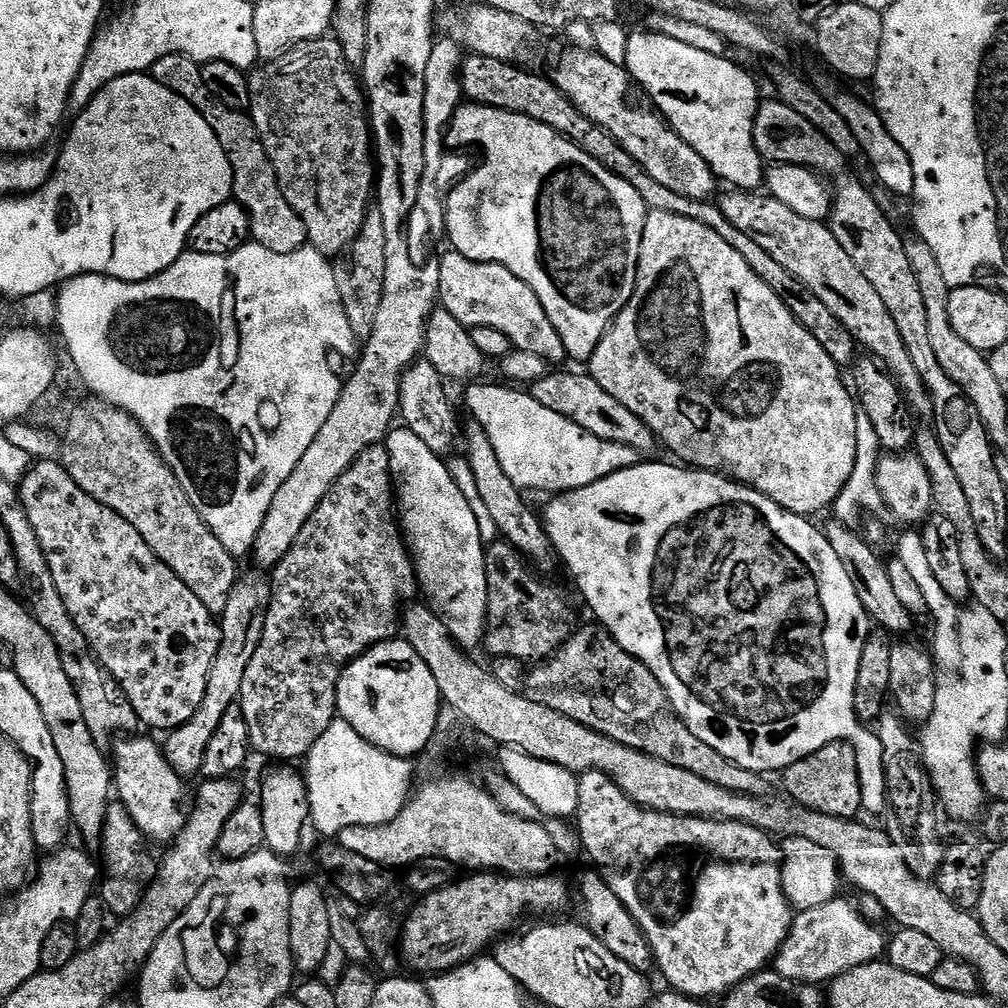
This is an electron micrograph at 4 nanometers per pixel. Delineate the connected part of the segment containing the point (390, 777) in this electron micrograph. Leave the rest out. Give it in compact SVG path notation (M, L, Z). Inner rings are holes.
M339 718L333 720L332 725L314 742L314 746L308 751L306 765L308 774L306 781L308 786L310 822L312 826L324 835L324 838L336 838L344 829L350 826L362 826L377 828L386 822L398 818L398 814L408 804L408 797L414 791L414 768L413 761L407 757L391 755L378 746L366 742L354 726L350 726L345 720Z

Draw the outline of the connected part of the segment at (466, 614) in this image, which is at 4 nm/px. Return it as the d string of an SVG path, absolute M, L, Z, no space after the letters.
M396 426L386 437L386 447L390 454L390 470L394 485L394 504L398 509L398 523L408 545L412 563L416 566L419 591L428 607L435 610L438 618L446 622L446 630L465 650L479 649L484 638L484 627L488 621L488 587L486 586L486 566L484 554L486 546L479 538L477 521L466 498L455 485L448 464L418 434L409 428Z

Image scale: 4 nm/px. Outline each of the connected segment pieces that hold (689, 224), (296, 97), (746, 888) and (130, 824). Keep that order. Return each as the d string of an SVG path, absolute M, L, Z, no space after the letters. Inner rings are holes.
M649 211L644 219L634 294L598 342L594 354L586 362L586 368L607 394L622 402L623 406L649 427L657 441L661 445L664 443L677 456L675 459L681 465L705 472L719 472L737 484L758 490L788 512L812 518L815 517L815 512L820 512L823 508L831 509L854 468L858 443L857 437L852 437L854 400L849 385L840 381L841 369L826 354L826 350L818 346L816 339L797 322L791 310L780 301L778 294L774 294L774 290L770 290L770 286L766 286L766 282L762 282L762 278L758 278L750 266L746 266L746 258L742 258L742 254L738 254L730 242L722 242L714 230L702 226L702 222L694 222L669 212Z
M321 38L295 44L287 52L282 52L272 60L261 63L251 69L248 76L248 90L250 92L250 102L248 103L248 115L252 117L254 126L260 135L262 146L270 158L270 162L276 171L276 177L280 179L280 188L284 192L286 202L302 218L306 226L308 244L311 247L323 252L329 258L336 258L341 255L340 251L351 249L352 243L356 241L356 235L364 228L364 218L370 210L370 201L374 196L374 141L370 131L370 117L366 111L366 93L361 81L352 77L353 69L348 60L344 57L344 51L340 49L340 44L334 38Z
M582 772L578 776L578 810L574 817L574 827L580 834L580 842L583 851L593 860L604 881L614 890L618 902L626 906L626 910L634 918L634 922L640 928L646 938L646 942L652 951L652 959L655 967L660 968L664 980L669 989L679 992L681 996L687 996L701 1002L707 1001L707 996L723 997L732 988L738 986L746 978L750 978L756 972L763 972L775 961L784 940L792 929L794 909L788 903L786 894L782 890L780 874L781 849L777 841L767 832L755 828L749 824L742 824L739 820L705 820L699 816L674 816L670 812L650 812L646 808L634 803L627 794L606 774L601 772Z
M119 802L109 803L102 841L108 877L105 880L103 877L98 888L98 895L103 900L105 909L113 917L114 915L116 918L126 917L134 909L140 907L140 899L144 897L145 890L154 882L158 860L157 857L154 858L148 853L147 846L149 847L146 838L138 830L138 826L132 821L124 805Z

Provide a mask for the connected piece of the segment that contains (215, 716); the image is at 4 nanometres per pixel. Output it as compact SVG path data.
M267 575L237 579L236 585L232 587L226 610L218 620L220 645L214 658L214 666L210 666L210 678L206 678L206 698L194 718L190 718L190 722L186 722L181 728L174 728L167 733L165 740L168 741L163 741L162 744L164 757L180 776L191 778L201 771L207 746L214 738L223 714L228 707L239 701L242 677L246 674L246 666L250 666L250 658L254 658L254 650L258 650L262 642L262 630L266 626L267 607L271 600L272 585Z

